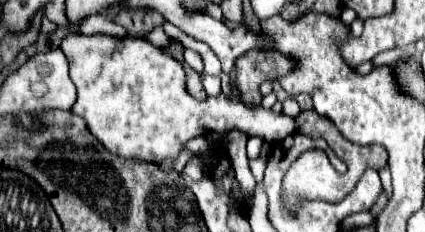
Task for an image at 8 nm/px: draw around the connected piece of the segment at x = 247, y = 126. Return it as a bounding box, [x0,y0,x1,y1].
[60,34,296,162]

